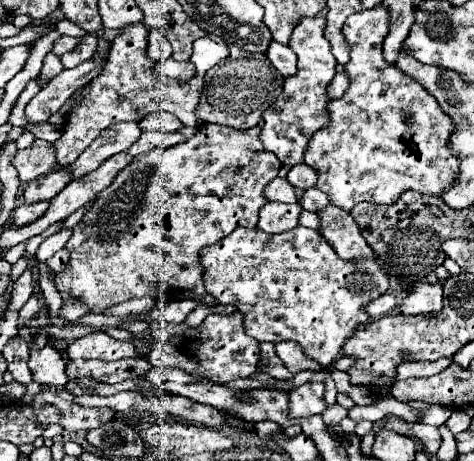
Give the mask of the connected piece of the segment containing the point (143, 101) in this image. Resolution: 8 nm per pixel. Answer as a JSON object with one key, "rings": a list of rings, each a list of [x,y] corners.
{"rings":[[[142,23],[128,25],[124,29],[124,33],[112,41],[108,61],[106,61],[102,75],[96,77],[86,91],[82,91],[80,95],[74,95],[74,103],[72,103],[66,123],[62,127],[62,135],[54,143],[60,165],[66,167],[66,165],[74,163],[80,157],[80,153],[106,127],[110,127],[114,123],[122,123],[122,121],[138,123],[156,109],[176,115],[188,127],[202,125],[202,119],[196,115],[196,109],[200,103],[198,89],[202,89],[206,71],[228,57],[228,47],[212,41],[210,37],[198,39],[194,43],[194,55],[192,55],[192,63],[196,65],[198,75],[192,81],[188,81],[188,85],[168,85],[168,77],[164,77],[160,71],[156,71],[156,63],[152,63],[146,55],[146,37],[148,37],[148,29]]]}

